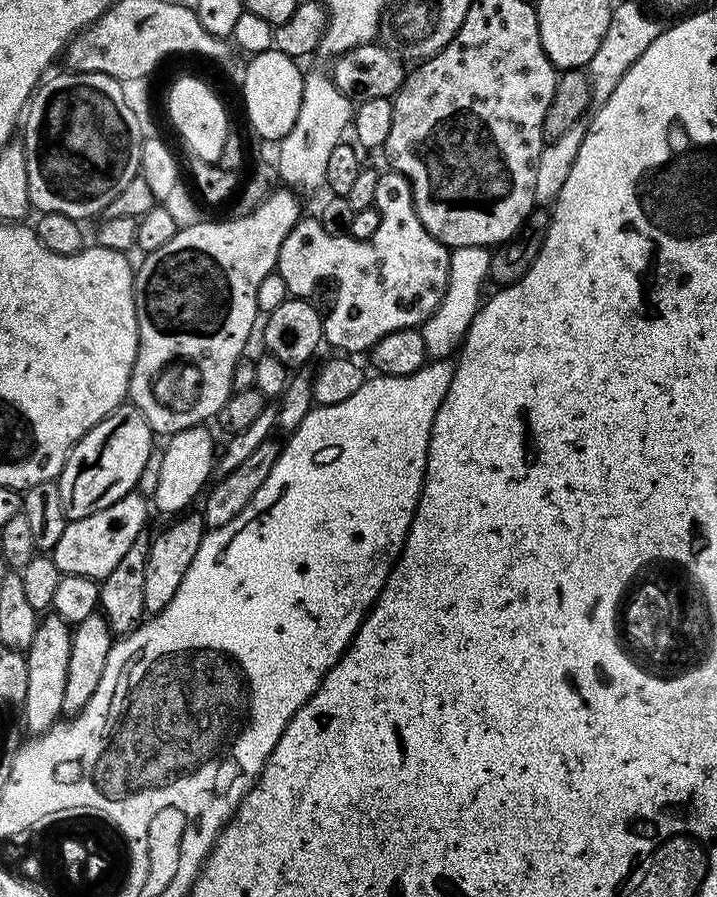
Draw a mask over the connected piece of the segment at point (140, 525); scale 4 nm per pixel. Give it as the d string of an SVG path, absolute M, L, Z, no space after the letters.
M133 490L127 492L114 506L106 506L106 510L98 510L94 514L86 514L86 518L69 520L66 530L62 530L62 538L58 538L58 546L50 553L53 568L66 576L85 576L97 582L104 579L122 562L126 550L134 546L134 538L145 531L144 523L148 520L150 500Z

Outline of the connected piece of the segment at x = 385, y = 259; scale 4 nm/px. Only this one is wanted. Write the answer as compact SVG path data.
M404 182L396 184L392 193L382 200L382 215L378 230L374 230L371 240L355 240L347 234L335 236L321 226L319 219L301 218L286 234L286 242L278 250L276 271L282 282L286 282L289 297L308 298L316 284L323 280L336 283L336 297L332 309L323 317L324 340L340 352L367 353L379 344L386 334L394 334L403 328L419 329L436 311L443 295L446 294L447 279L450 277L450 249L428 233L426 226L414 210L414 198L410 186Z

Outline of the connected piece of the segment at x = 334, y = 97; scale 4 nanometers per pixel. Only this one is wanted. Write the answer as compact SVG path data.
M309 71L302 86L302 106L298 106L298 118L290 134L278 141L277 148L280 149L276 152L274 163L280 171L280 180L288 183L285 185L289 189L299 190L301 193L312 192L316 187L321 187L326 178L326 162L330 153L334 146L342 143L343 136L340 135L349 131L353 119L353 101L344 96L342 90L338 90L331 75L327 71Z

